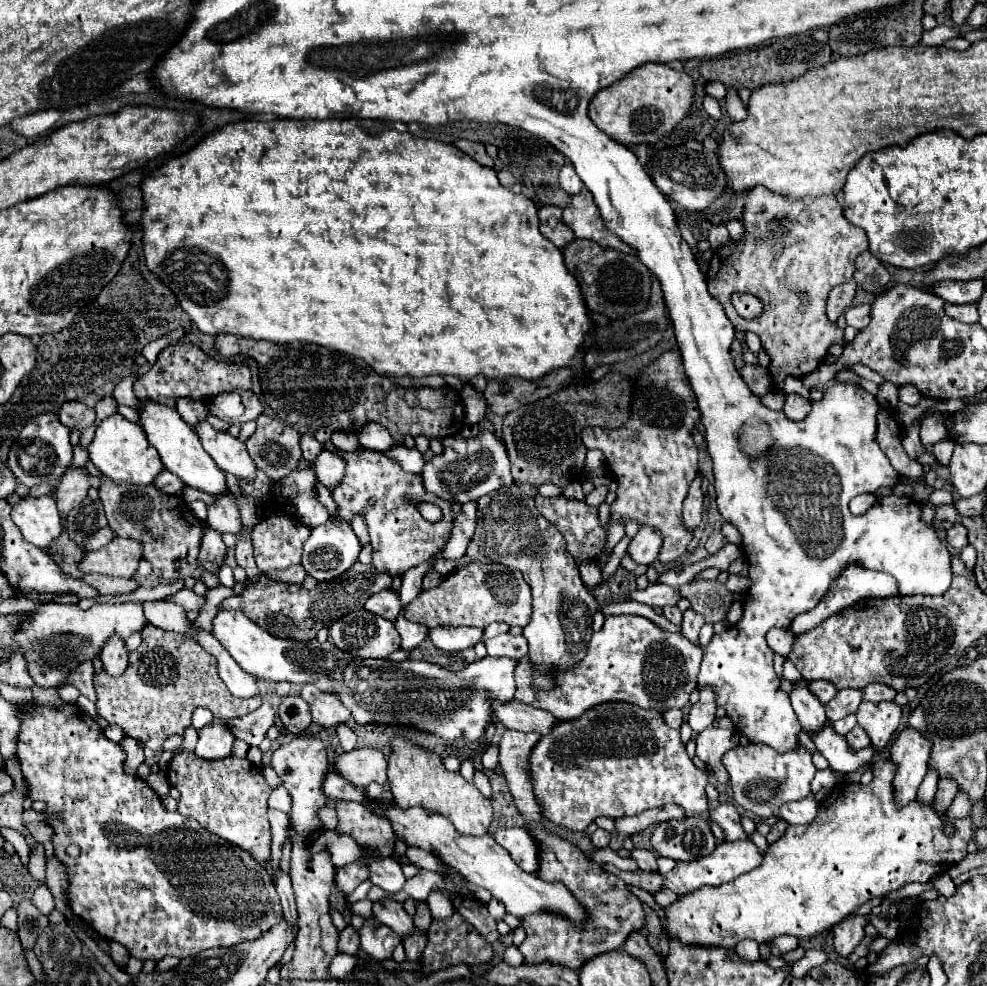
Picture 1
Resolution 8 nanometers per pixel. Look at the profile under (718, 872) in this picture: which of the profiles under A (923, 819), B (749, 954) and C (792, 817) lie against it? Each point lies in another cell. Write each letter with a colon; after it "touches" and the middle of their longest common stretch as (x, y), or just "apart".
A: touches (725, 882)
B: apart
C: apart

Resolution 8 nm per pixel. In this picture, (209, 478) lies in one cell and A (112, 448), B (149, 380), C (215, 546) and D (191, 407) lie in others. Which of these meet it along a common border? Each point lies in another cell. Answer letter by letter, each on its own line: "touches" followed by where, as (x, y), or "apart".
A: touches (152, 444)
B: touches (159, 403)
C: apart
D: touches (183, 418)

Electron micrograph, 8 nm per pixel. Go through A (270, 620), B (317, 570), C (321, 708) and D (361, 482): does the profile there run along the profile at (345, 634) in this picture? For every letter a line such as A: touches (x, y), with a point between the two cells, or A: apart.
A: touches (346, 614)
B: apart
C: apart
D: apart

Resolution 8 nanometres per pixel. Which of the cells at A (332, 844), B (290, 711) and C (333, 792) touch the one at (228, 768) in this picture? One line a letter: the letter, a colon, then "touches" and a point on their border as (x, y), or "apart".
A: apart
B: apart
C: apart

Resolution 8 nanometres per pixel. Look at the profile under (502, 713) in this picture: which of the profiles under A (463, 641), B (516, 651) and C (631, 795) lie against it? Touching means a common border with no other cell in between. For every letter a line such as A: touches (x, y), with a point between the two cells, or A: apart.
A: apart
B: apart
C: touches (550, 730)

